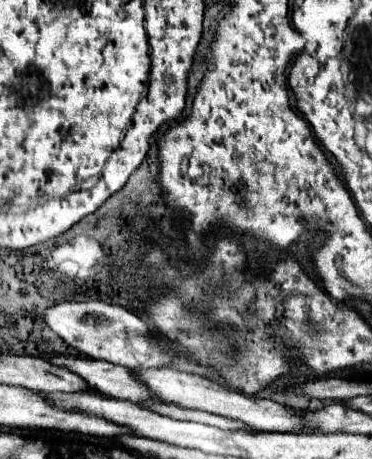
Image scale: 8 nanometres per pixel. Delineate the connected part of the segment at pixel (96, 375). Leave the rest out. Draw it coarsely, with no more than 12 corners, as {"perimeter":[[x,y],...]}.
{"perimeter":[[83,355],[43,359],[79,375],[89,387],[141,403],[153,399],[131,369]]}

